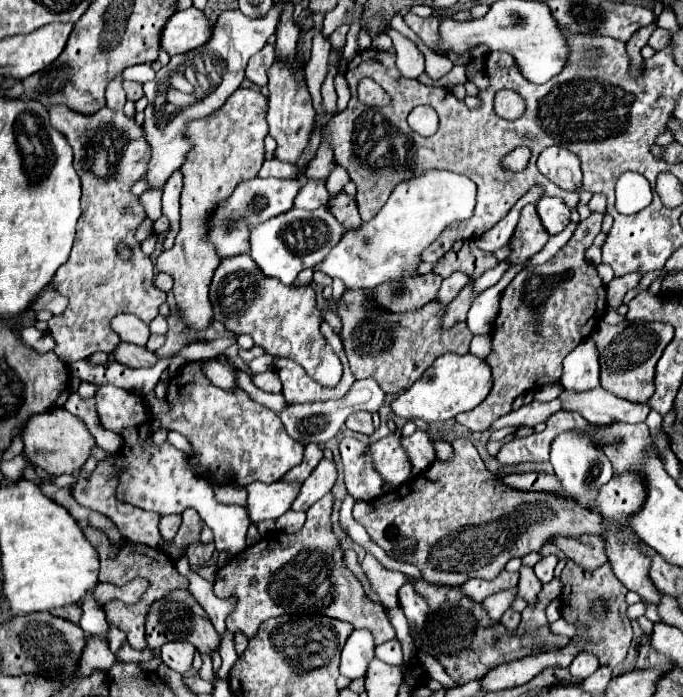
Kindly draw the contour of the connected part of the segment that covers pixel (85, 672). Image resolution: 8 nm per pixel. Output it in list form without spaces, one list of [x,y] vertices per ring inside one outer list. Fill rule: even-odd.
[[[87,636],[87,644],[79,658],[79,676],[91,676],[93,672],[105,672],[115,664],[115,654],[109,650],[107,640],[101,636]]]

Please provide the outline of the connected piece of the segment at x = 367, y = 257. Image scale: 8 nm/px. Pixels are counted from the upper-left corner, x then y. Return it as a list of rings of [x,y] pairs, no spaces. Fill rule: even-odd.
[[[431,170],[401,182],[379,214],[359,230],[345,232],[341,242],[313,270],[325,272],[331,278],[341,278],[351,290],[371,290],[385,280],[415,274],[413,268],[421,264],[421,250],[425,250],[451,222],[473,216],[475,194],[475,182],[447,170]]]

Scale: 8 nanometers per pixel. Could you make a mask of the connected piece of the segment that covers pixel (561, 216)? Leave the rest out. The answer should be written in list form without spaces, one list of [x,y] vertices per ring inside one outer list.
[[[543,198],[537,202],[539,218],[549,236],[559,234],[571,222],[571,210],[559,198]]]

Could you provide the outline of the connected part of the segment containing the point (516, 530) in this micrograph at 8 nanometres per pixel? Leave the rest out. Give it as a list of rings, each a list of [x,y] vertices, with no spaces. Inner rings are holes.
[[[467,438],[453,440],[453,454],[453,460],[435,460],[427,470],[409,478],[399,488],[381,494],[377,500],[357,502],[353,506],[353,518],[367,530],[371,540],[381,546],[389,558],[415,564],[425,582],[461,586],[473,578],[493,580],[499,576],[499,572],[505,570],[505,564],[511,558],[523,558],[529,552],[539,552],[541,546],[551,540],[551,536],[603,532],[603,518],[599,514],[585,510],[565,498],[507,488],[485,468],[477,448]]]

